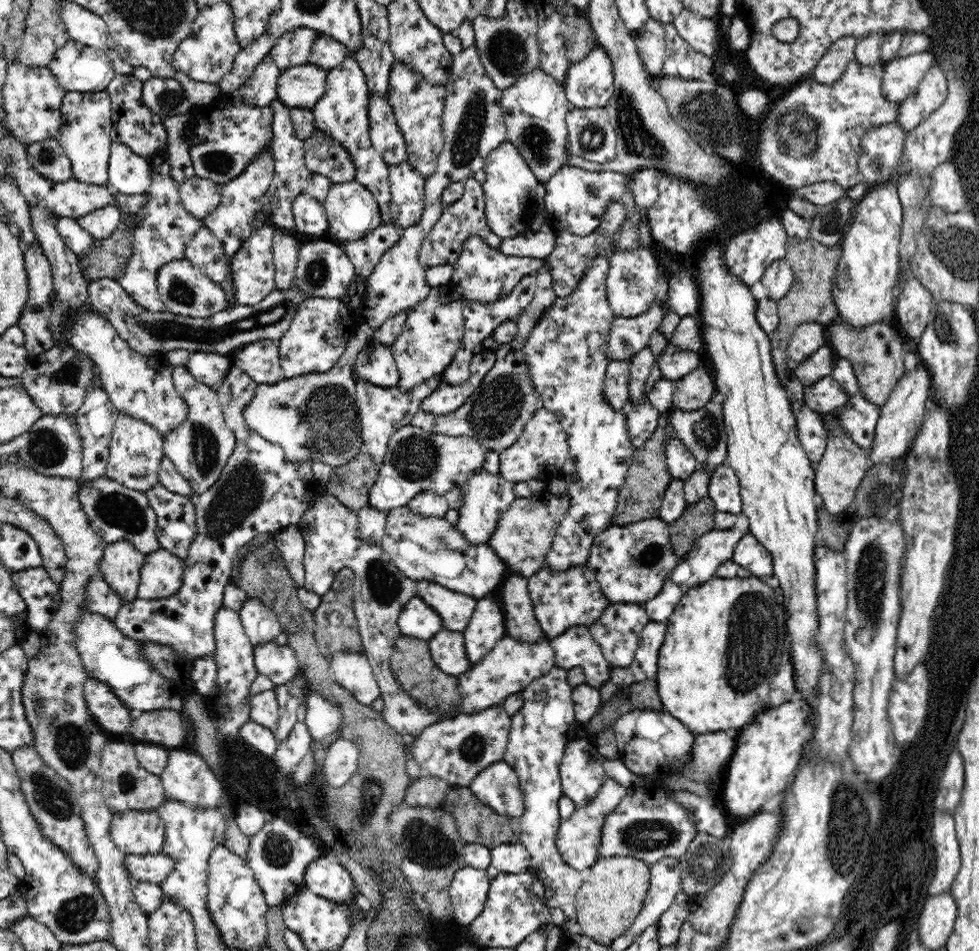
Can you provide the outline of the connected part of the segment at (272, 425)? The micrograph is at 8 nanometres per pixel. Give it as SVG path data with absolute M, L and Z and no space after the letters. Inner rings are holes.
M360 322L350 337L345 353L329 372L285 379L277 384L260 384L243 412L243 417L250 425L250 429L264 440L280 445L284 449L284 457L288 462L318 461L329 464L333 469L350 462L361 452L360 448L363 445L361 418L356 404L356 386L353 382L353 367L369 347L374 331L368 327L368 323Z

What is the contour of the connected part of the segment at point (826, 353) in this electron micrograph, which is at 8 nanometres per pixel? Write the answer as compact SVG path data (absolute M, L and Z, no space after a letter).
M822 346L800 366L796 366L792 373L798 377L798 381L804 387L812 387L823 377L832 375L836 359L836 352L830 346Z

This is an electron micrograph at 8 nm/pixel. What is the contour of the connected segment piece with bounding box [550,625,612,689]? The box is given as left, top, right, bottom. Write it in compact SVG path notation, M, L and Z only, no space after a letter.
M587 626L568 628L564 634L551 639L550 643L555 654L555 666L566 671L580 667L588 686L602 688L612 678L612 666L606 661Z

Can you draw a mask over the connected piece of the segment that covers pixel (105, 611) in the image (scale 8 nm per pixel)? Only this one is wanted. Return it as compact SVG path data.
M102 573L91 576L85 588L85 599L90 612L102 615L110 621L126 604L104 580Z

